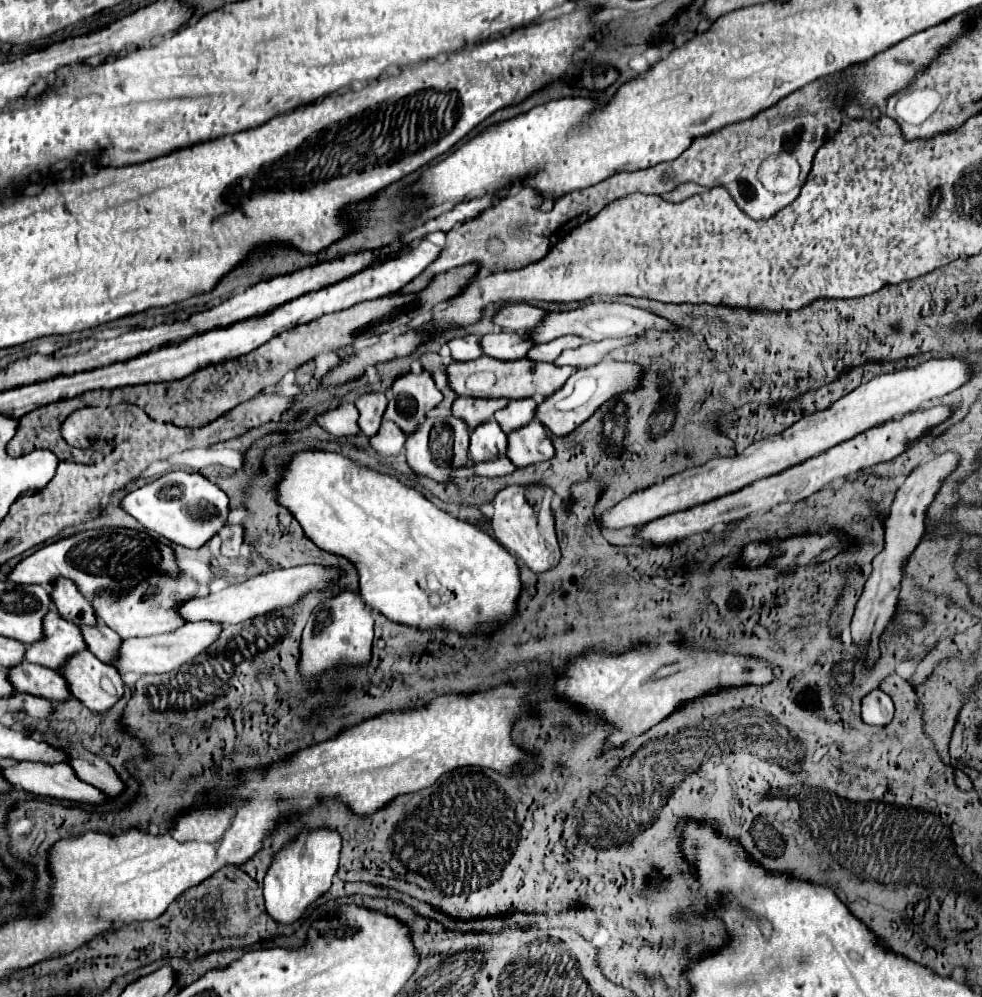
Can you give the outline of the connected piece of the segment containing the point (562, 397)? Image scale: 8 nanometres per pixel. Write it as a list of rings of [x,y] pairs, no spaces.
[[[607,359],[607,361],[601,361],[597,365],[579,369],[565,381],[565,385],[559,391],[555,391],[541,405],[537,405],[535,417],[553,435],[563,437],[563,435],[571,433],[575,427],[579,427],[583,421],[587,421],[587,417],[591,417],[591,413],[595,413],[595,409],[603,401],[623,393],[625,389],[637,389],[639,377],[641,377],[641,367],[639,365],[635,365],[635,363],[617,363],[613,359]]]

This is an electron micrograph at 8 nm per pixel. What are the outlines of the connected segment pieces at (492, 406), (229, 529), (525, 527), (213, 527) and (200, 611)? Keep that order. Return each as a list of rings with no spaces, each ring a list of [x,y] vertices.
[[[457,397],[453,403],[453,415],[465,419],[469,429],[475,429],[479,421],[489,421],[495,409],[503,409],[507,399],[479,399],[479,397]]]
[[[225,525],[221,529],[221,555],[239,557],[243,541],[245,541],[245,527],[243,525]]]
[[[509,485],[495,495],[493,501],[493,531],[503,547],[507,547],[531,571],[543,573],[561,557],[555,537],[555,515],[551,511],[553,491],[545,485]]]
[[[173,471],[131,491],[121,501],[121,509],[135,517],[145,529],[151,529],[177,545],[199,549],[227,523],[229,497],[199,473]]]
[[[319,565],[277,569],[271,573],[261,573],[257,577],[251,577],[243,583],[235,583],[221,593],[215,593],[215,595],[209,593],[205,597],[189,599],[177,609],[177,613],[185,623],[195,623],[195,621],[211,621],[211,623],[219,623],[219,625],[241,623],[241,621],[253,619],[253,617],[263,615],[263,613],[269,613],[273,609],[287,607],[287,605],[299,601],[299,597],[303,597],[309,589],[323,589],[339,577],[341,577],[341,571],[325,569]]]

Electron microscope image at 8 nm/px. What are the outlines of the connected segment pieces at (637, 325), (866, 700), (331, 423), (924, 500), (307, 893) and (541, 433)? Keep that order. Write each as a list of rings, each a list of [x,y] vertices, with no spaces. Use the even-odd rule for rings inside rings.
[[[589,303],[589,305],[583,305],[579,309],[573,309],[573,311],[549,311],[541,321],[539,325],[535,325],[533,329],[529,329],[529,339],[533,345],[537,343],[547,343],[555,337],[563,337],[563,335],[577,335],[577,337],[583,337],[583,339],[589,339],[589,341],[603,341],[603,339],[609,339],[609,337],[629,337],[629,335],[637,335],[649,327],[655,327],[655,329],[675,329],[675,325],[671,325],[667,319],[655,315],[655,313],[649,313],[649,311],[643,311],[643,309],[635,309],[631,305],[621,305],[621,303]]]
[[[881,689],[871,691],[869,695],[863,697],[863,709],[861,709],[863,721],[871,723],[871,725],[887,725],[893,719],[893,703],[891,697],[887,693],[883,693]]]
[[[341,401],[335,409],[327,409],[325,413],[317,415],[315,423],[321,425],[327,433],[341,437],[341,435],[351,435],[351,433],[359,431],[357,417],[359,417],[359,413],[357,413],[355,405]]]
[[[943,453],[933,457],[927,463],[917,465],[909,477],[905,479],[905,483],[901,485],[901,489],[897,491],[897,497],[893,501],[891,507],[891,517],[887,517],[885,521],[885,549],[873,559],[873,571],[871,577],[867,579],[865,587],[863,587],[863,595],[859,597],[857,605],[855,605],[855,613],[851,619],[851,635],[855,643],[867,645],[869,647],[869,659],[867,663],[873,665],[875,657],[879,657],[879,645],[877,645],[877,637],[879,633],[885,629],[885,625],[889,623],[889,619],[893,617],[895,605],[897,605],[897,595],[899,595],[899,581],[901,581],[901,565],[903,559],[917,547],[917,543],[921,541],[923,533],[925,533],[925,517],[927,517],[927,509],[933,503],[935,495],[939,493],[941,485],[945,483],[945,479],[957,469],[961,457],[959,453]]]
[[[319,829],[311,833],[301,833],[295,841],[291,841],[275,855],[265,877],[265,909],[273,921],[281,925],[291,925],[303,919],[307,909],[329,891],[333,875],[339,867],[339,849],[339,833]]]
[[[535,419],[525,427],[507,433],[507,457],[515,467],[535,465],[539,461],[551,459],[553,455],[555,449],[547,437],[547,431]]]

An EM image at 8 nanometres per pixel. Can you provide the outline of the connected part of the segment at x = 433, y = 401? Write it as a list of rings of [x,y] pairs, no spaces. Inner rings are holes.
[[[427,371],[399,375],[387,393],[385,419],[397,423],[403,433],[413,433],[425,415],[443,399]]]

